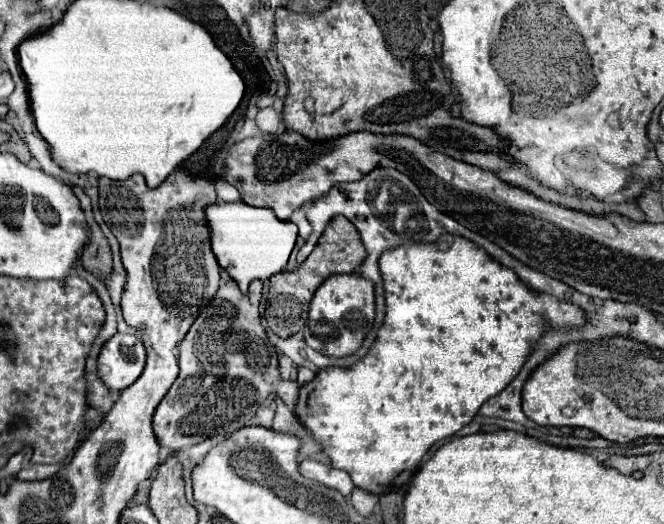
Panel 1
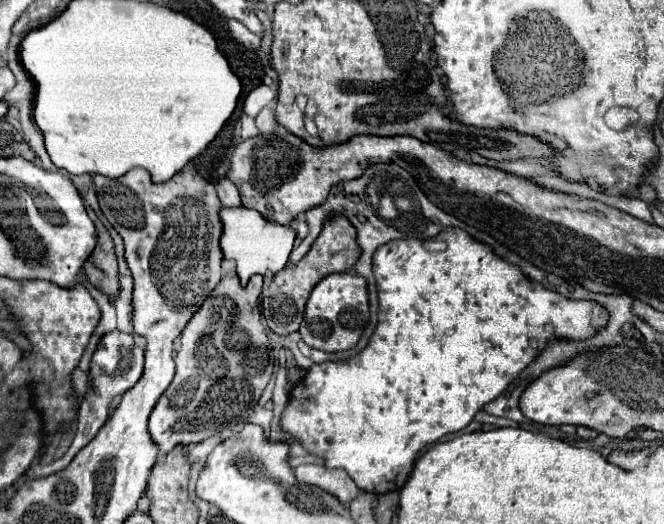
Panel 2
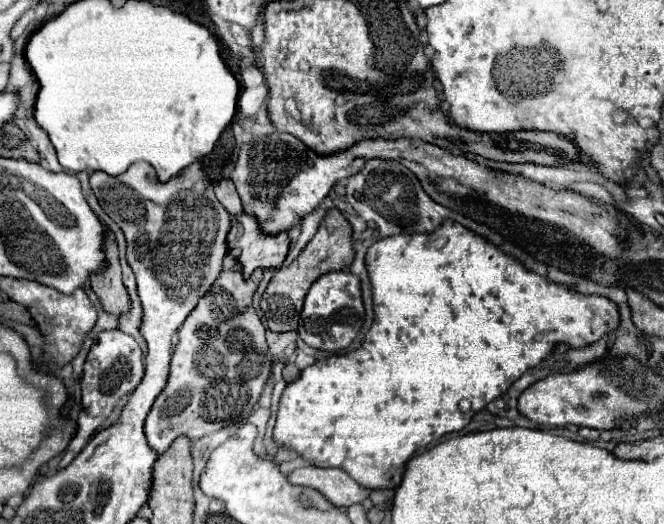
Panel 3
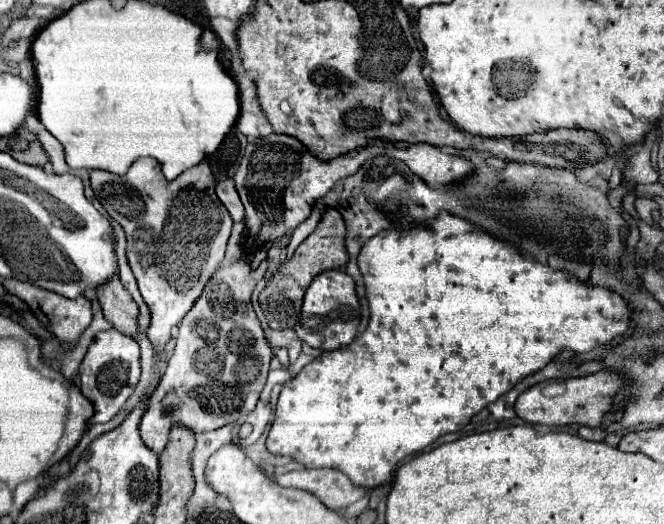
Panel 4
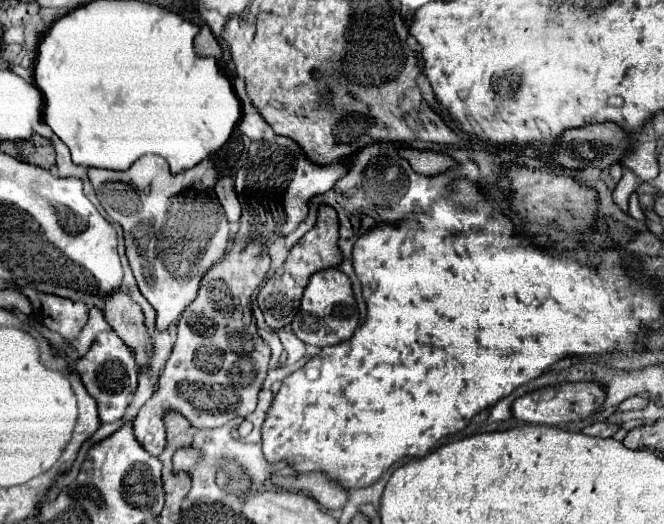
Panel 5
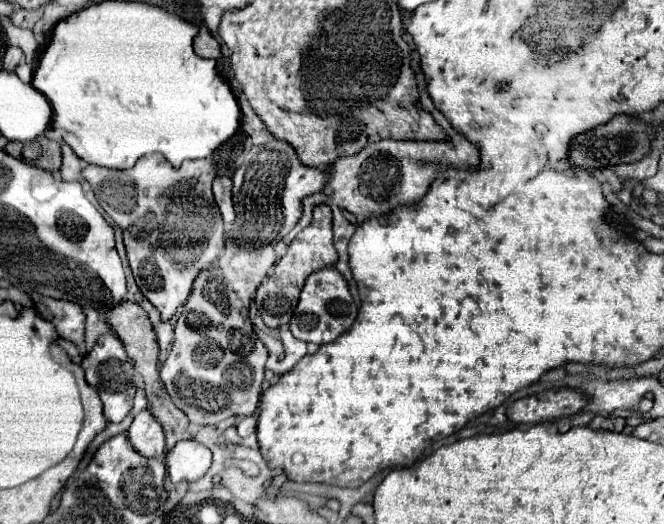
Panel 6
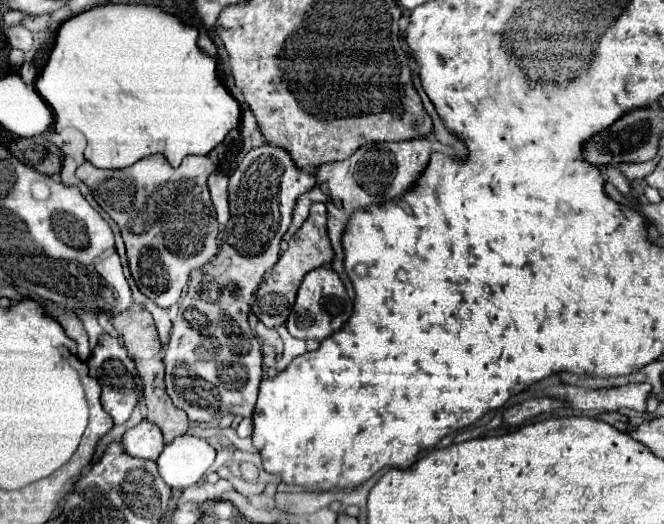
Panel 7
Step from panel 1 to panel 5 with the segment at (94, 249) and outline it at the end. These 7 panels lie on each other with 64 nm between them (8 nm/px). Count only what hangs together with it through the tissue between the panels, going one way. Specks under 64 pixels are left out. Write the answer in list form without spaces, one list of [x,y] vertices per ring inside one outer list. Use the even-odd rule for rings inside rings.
[[[118,290],[106,300],[104,316],[112,330],[124,340],[124,344],[132,348],[138,370],[146,368],[148,356],[152,356],[152,338],[144,328],[142,308],[134,300],[130,300],[122,290]]]

